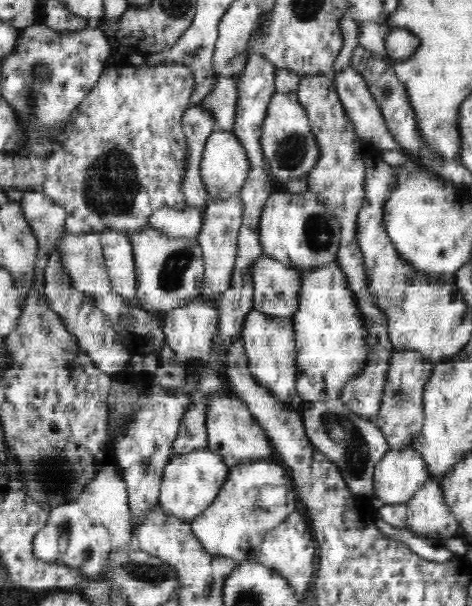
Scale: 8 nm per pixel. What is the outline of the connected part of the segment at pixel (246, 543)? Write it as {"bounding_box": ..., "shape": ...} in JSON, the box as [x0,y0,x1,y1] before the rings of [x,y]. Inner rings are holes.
{"bounding_box":[189,459,296,563],"shape":[[[255,459],[229,468],[218,496],[189,523],[205,551],[243,563],[255,559],[266,534],[296,511],[295,500],[289,471],[269,459]]]}

